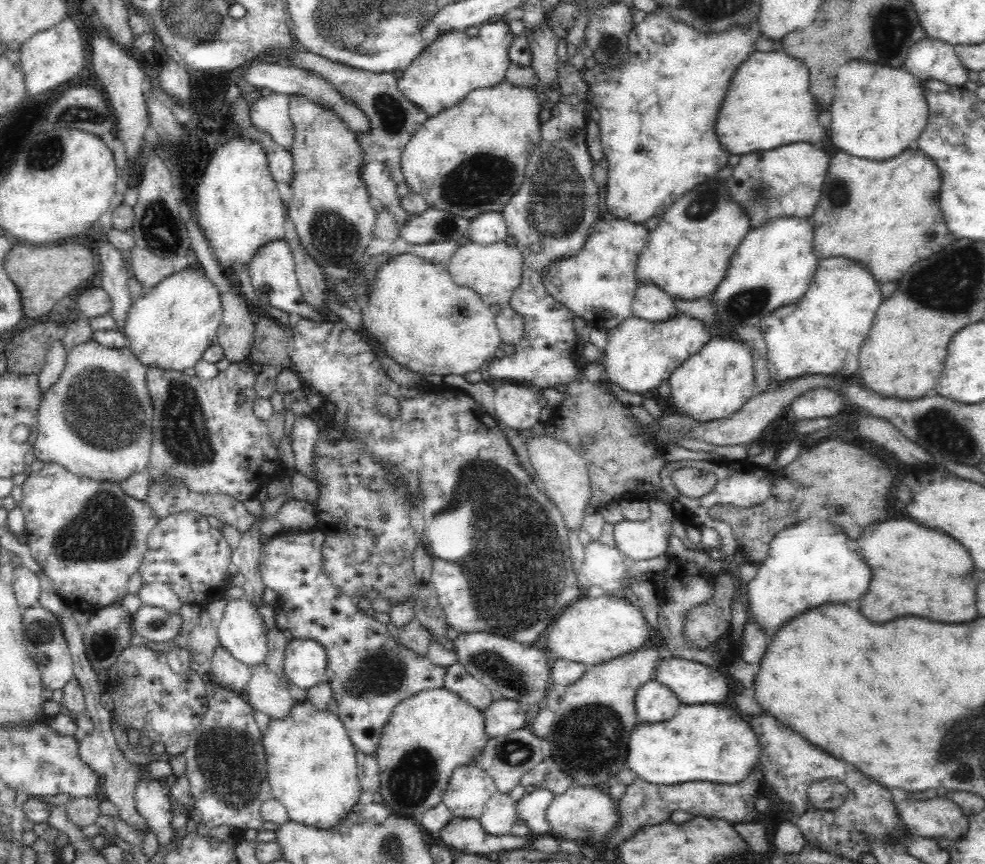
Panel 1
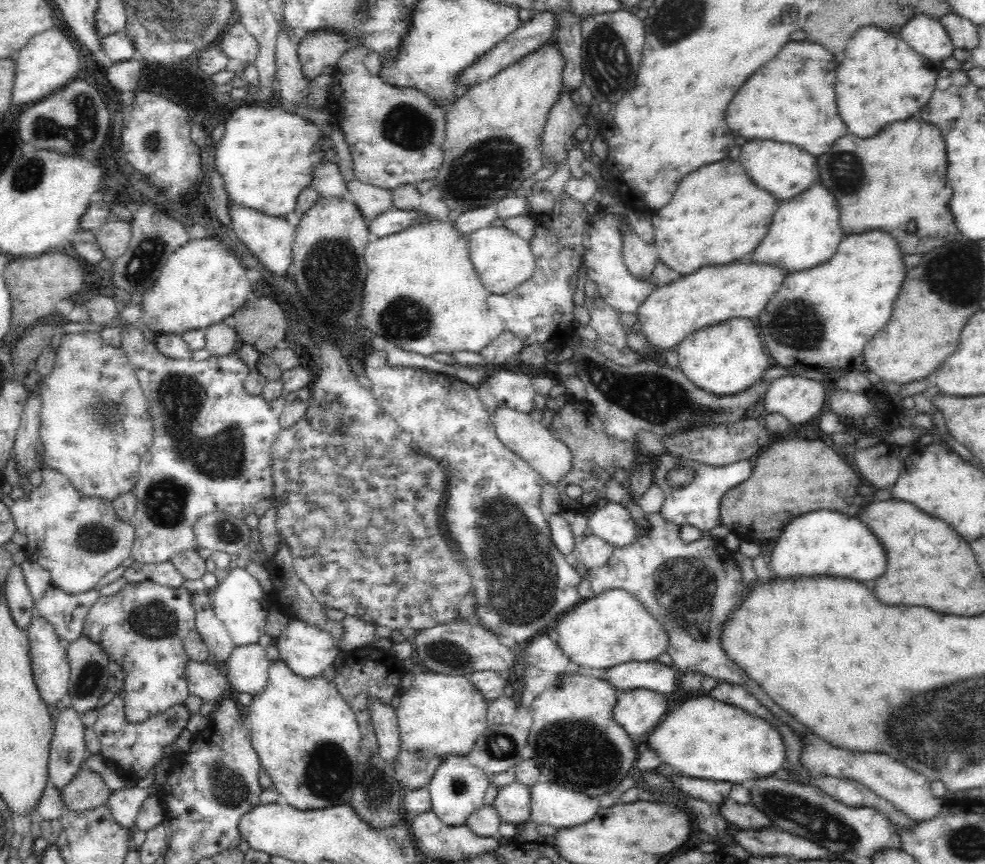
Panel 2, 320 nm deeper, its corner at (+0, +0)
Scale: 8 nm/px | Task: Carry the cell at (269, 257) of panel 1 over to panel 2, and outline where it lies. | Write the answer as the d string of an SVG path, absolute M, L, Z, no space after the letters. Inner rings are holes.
M230 199L228 201L228 214L232 222L232 228L238 238L270 272L274 272L278 276L284 276L288 266L292 264L292 246L297 227L285 219L284 216L270 216L244 205L238 205Z

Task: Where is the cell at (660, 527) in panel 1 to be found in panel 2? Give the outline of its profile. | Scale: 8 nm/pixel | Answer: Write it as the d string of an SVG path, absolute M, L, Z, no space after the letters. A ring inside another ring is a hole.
M605 502L586 515L588 532L614 546L630 545L637 538L632 517L620 503Z

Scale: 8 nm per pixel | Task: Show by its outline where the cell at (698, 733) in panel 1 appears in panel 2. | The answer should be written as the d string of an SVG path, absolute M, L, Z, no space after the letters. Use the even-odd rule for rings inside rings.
M710 695L688 699L678 707L678 710L667 712L642 741L655 750L664 764L674 766L678 774L682 776L746 784L754 778L773 775L779 768L787 766L783 738L773 724L765 718L750 714Z

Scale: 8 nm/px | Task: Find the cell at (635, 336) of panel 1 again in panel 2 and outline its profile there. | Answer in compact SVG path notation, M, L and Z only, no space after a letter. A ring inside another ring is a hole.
M755 260L708 264L700 266L692 274L678 274L678 280L664 286L654 286L638 308L637 320L642 328L640 334L646 336L656 354L666 354L686 336L710 324L730 318L754 320L780 290L785 276L785 270L779 266Z

